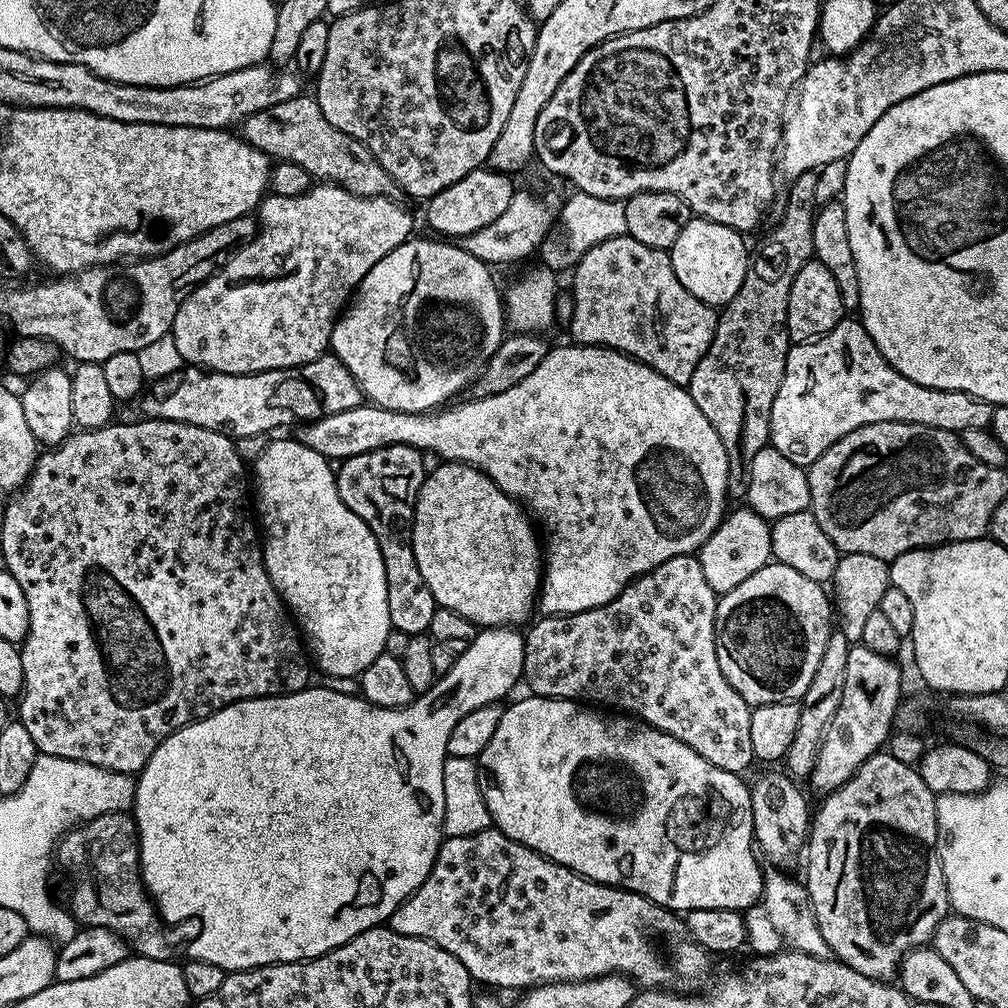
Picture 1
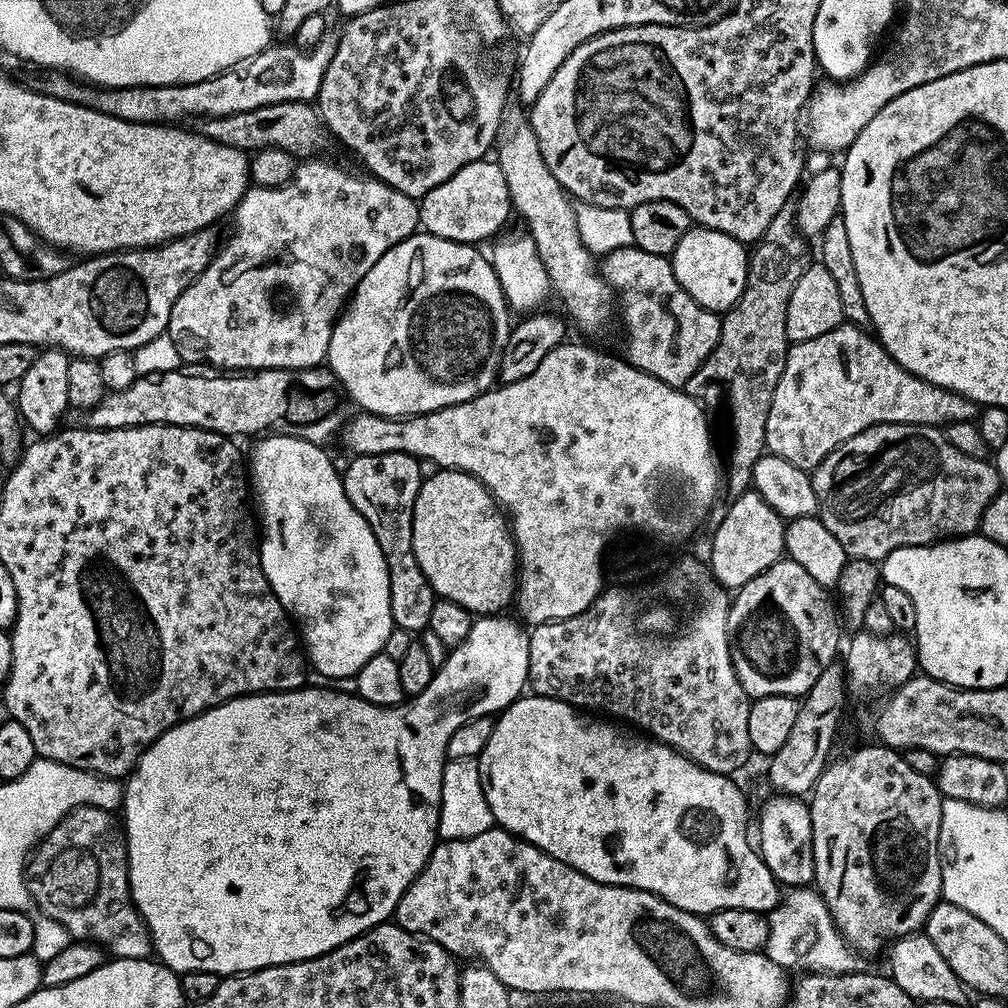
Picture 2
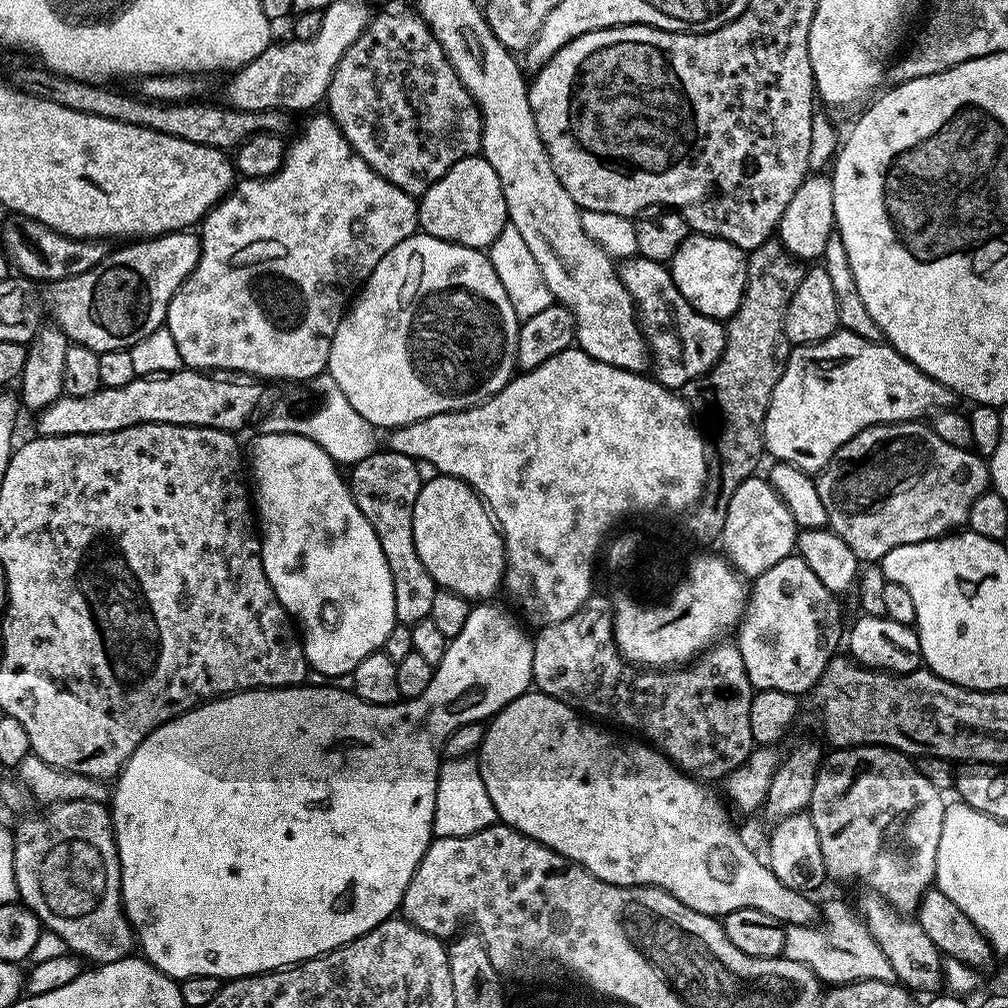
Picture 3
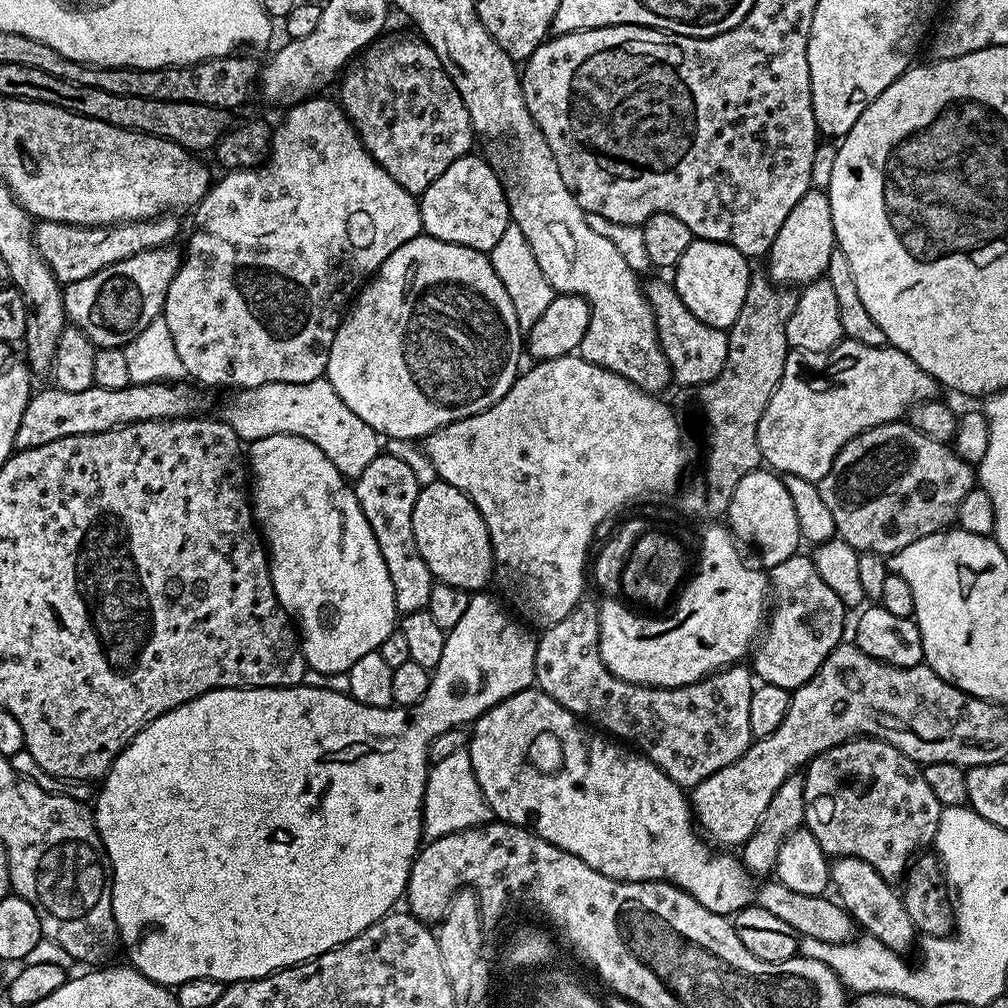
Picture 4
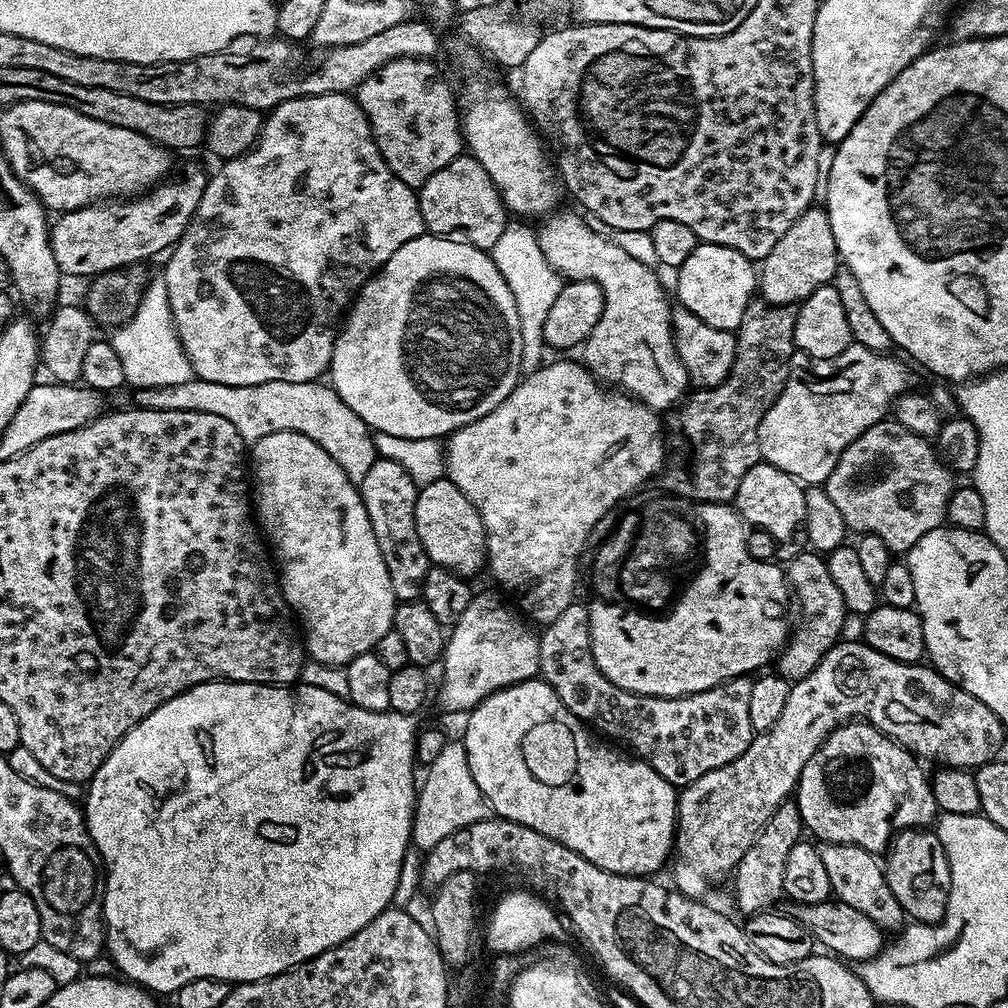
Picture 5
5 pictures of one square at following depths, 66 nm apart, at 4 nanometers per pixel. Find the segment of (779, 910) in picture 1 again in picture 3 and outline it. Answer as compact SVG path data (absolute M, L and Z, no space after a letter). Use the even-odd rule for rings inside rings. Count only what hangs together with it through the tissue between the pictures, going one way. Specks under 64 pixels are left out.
M836 900L828 908L828 921L824 925L793 924L784 933L783 959L790 962L802 962L825 985L853 984L856 980L896 980L890 962L886 962L886 954L874 942L868 928L859 915L851 907L848 908L842 901Z

